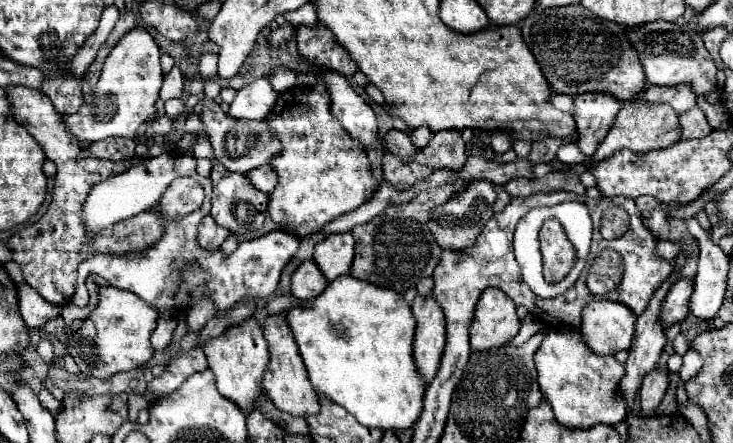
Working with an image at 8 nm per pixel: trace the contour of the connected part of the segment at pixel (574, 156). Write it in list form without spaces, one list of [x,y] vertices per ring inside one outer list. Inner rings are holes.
[[[563,143],[557,151],[557,159],[563,161],[563,163],[569,163],[569,165],[575,165],[575,163],[589,163],[591,159],[589,157],[583,157],[579,153],[579,147],[575,143]]]

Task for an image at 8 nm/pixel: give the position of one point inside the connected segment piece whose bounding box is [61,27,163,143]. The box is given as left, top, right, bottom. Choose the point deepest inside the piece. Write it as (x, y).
(128, 88)

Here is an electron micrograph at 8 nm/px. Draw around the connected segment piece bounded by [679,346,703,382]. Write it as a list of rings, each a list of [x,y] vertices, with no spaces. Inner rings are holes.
[[[690,349],[686,352],[686,356],[682,357],[683,364],[679,370],[679,376],[683,382],[688,381],[695,376],[703,365],[703,360],[695,350]]]

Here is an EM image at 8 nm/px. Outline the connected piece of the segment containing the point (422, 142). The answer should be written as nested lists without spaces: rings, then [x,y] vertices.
[[[425,125],[411,131],[411,139],[413,139],[413,143],[415,143],[419,149],[427,147],[429,141],[431,141],[431,137],[433,137],[433,131],[431,131],[429,127],[425,127]]]

